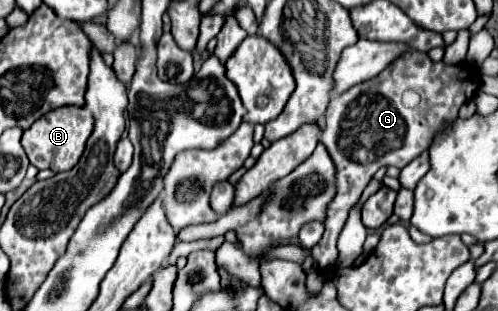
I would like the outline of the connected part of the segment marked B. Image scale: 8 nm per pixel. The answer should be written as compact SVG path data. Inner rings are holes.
M61 107L39 117L23 133L21 143L27 151L31 165L35 165L37 169L51 169L53 173L69 171L79 161L91 131L93 131L93 115L87 107Z

